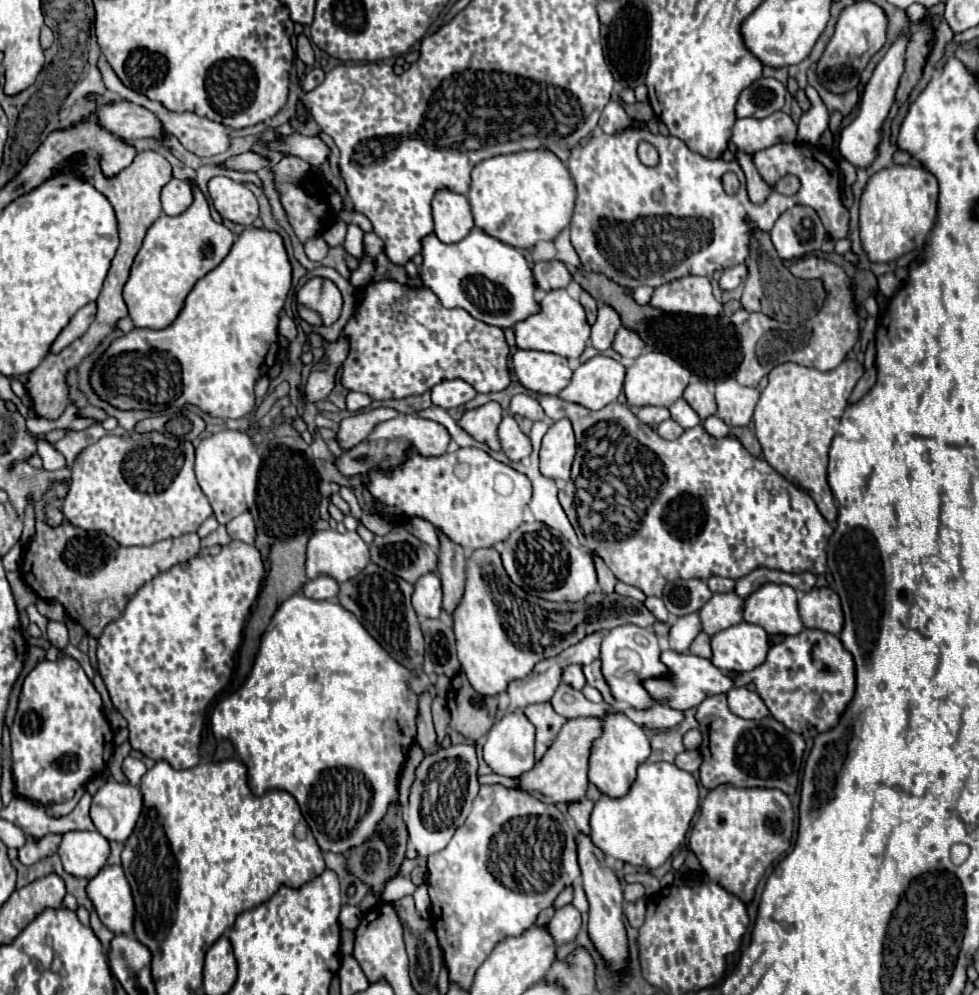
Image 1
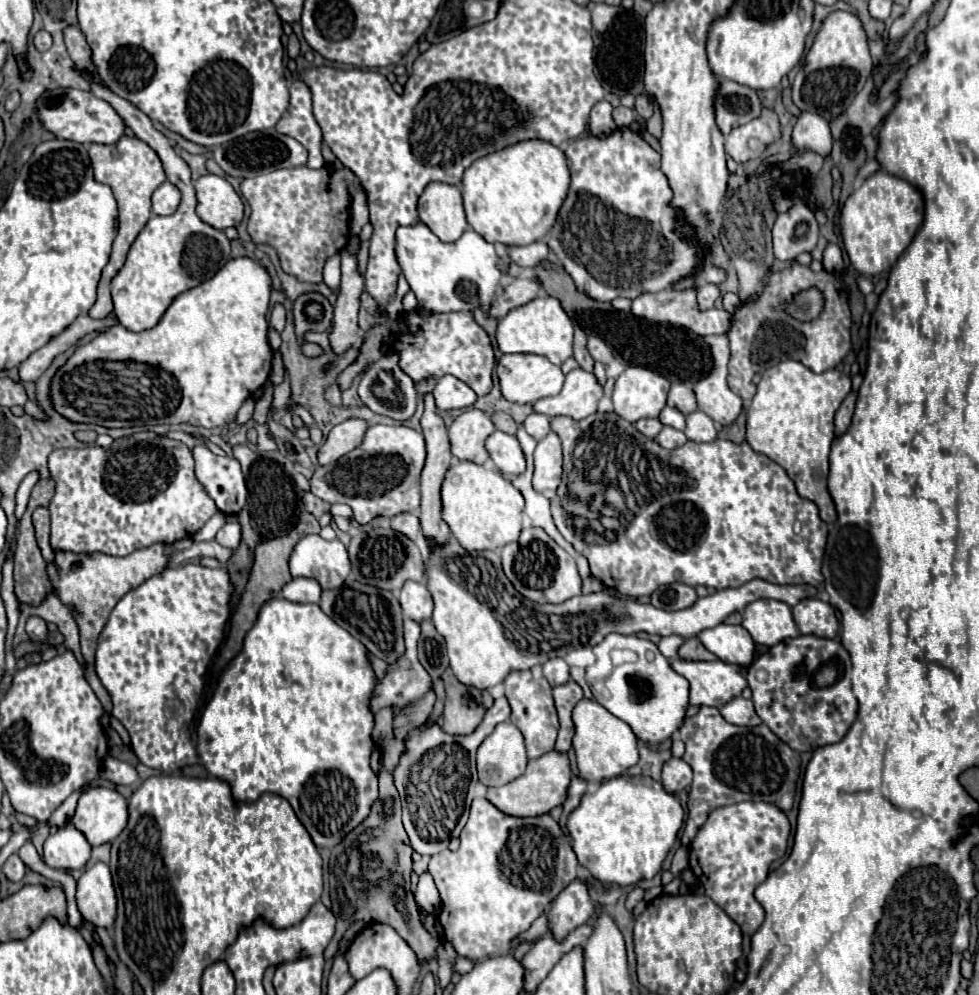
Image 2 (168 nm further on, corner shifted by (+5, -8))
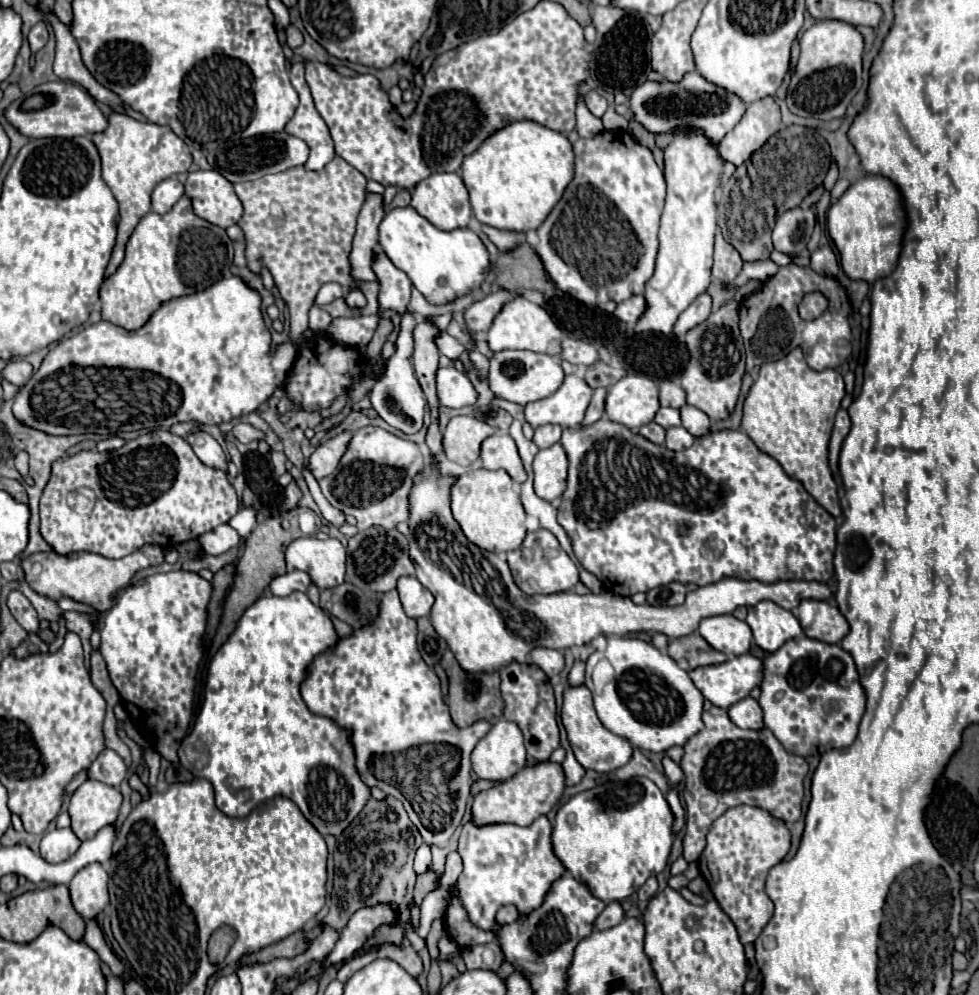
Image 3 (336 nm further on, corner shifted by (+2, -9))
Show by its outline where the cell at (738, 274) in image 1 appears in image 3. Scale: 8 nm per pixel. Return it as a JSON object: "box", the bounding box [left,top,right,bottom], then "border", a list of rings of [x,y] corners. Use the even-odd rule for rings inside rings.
{"box":[674,292,712,336],"border":[[[704,292],[682,312],[678,322],[674,324],[674,334],[684,336],[690,328],[702,324],[710,316],[710,312],[712,312],[712,298],[710,298],[710,294]]]}

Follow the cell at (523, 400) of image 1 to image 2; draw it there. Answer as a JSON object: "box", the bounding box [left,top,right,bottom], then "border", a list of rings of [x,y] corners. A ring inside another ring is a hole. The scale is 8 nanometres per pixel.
{"box":[525,413,551,441],"border":[[[531,413],[527,419],[525,419],[525,431],[535,439],[535,441],[541,441],[549,431],[551,431],[551,419],[547,415],[541,415],[541,413]]]}

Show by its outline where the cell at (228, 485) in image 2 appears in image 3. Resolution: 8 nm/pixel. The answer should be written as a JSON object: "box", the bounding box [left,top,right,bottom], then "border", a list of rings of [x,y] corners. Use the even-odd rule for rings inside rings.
{"box":[188,432,228,472],"border":[[[194,432],[188,436],[188,444],[192,446],[194,454],[202,460],[202,464],[206,464],[208,468],[216,468],[222,472],[228,472],[228,462],[226,462],[226,454],[220,448],[220,444],[206,432]]]}

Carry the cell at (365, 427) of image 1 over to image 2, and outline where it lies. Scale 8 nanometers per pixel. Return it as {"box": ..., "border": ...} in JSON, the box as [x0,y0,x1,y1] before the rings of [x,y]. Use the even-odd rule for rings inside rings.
{"box":[317,419,369,465],"border":[[[347,419],[343,423],[335,425],[329,431],[325,443],[319,447],[319,455],[317,455],[319,465],[335,463],[339,457],[343,457],[345,453],[359,447],[367,427],[369,425],[365,421],[361,421],[361,419]]]}

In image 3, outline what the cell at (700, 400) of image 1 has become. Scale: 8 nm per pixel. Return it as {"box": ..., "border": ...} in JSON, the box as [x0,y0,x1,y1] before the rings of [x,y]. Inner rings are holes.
{"box":[660,380,686,408],"border":[[[662,380],[660,382],[660,404],[670,406],[670,408],[682,408],[686,404],[684,388],[674,380]]]}

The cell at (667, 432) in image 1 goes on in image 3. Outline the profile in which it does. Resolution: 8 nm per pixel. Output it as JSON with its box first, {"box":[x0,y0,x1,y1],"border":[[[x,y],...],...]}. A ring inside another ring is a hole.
{"box":[666,428,694,450],"border":[[[668,428],[666,430],[666,448],[670,450],[684,450],[690,448],[690,444],[694,442],[694,436],[686,430],[686,428]]]}

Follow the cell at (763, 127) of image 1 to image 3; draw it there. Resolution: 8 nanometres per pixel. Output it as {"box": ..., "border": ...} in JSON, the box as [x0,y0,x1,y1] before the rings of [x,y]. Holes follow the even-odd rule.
{"box":[720,96,780,166],"border":[[[772,96],[748,104],[742,120],[720,140],[720,156],[742,166],[770,136],[780,130],[780,108]]]}

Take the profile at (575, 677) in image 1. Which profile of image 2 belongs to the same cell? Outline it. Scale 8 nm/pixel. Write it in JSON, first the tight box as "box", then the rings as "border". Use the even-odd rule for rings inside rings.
{"box":[541,657,569,687],"border":[[[555,657],[555,659],[547,659],[547,663],[541,665],[543,669],[543,675],[545,679],[555,687],[555,685],[563,685],[569,681],[569,665],[561,659],[561,657]]]}

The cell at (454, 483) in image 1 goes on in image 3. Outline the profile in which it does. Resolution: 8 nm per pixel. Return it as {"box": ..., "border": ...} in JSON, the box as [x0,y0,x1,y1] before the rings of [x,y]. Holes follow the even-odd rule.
{"box":[450,468,526,554],"border":[[[478,468],[458,476],[450,488],[450,508],[464,536],[482,550],[496,554],[510,552],[516,550],[526,536],[526,512],[522,508],[520,494],[514,490],[512,478],[504,470]]]}

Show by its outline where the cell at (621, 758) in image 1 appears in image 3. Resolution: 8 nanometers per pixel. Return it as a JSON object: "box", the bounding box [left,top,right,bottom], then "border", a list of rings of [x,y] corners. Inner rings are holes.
{"box":[562,686,632,772],"border":[[[578,686],[578,688],[566,688],[564,690],[564,706],[562,706],[562,724],[566,728],[570,746],[574,750],[576,760],[586,768],[586,770],[594,770],[594,772],[614,772],[618,768],[622,768],[630,758],[632,758],[632,744],[618,736],[612,734],[608,728],[604,728],[604,724],[600,722],[596,708],[594,708],[594,700],[592,694],[586,686]]]}

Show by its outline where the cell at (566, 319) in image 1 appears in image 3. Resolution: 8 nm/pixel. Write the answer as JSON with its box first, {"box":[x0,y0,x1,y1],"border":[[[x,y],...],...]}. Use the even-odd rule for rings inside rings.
{"box":[488,296,564,358],"border":[[[522,296],[508,302],[506,308],[502,308],[502,312],[494,318],[494,324],[488,330],[488,346],[492,352],[532,350],[532,352],[542,352],[556,358],[560,356],[560,350],[562,350],[562,338],[564,338],[564,332],[552,320],[552,316],[542,306],[532,304]]]}

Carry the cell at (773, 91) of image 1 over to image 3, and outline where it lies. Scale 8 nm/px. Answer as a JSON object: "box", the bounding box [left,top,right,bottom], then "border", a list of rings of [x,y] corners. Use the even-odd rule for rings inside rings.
{"box":[630,72,746,142],"border":[[[690,72],[680,80],[680,84],[644,82],[634,90],[630,110],[634,112],[636,120],[644,124],[644,128],[652,134],[672,132],[674,128],[682,126],[694,126],[702,128],[712,142],[720,142],[726,132],[730,132],[740,122],[746,112],[746,104],[736,94],[730,94],[724,88],[708,82],[698,72]]]}

